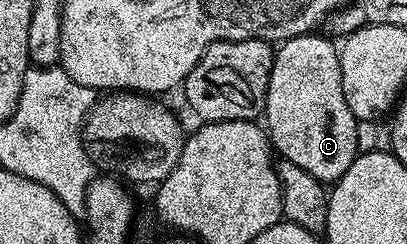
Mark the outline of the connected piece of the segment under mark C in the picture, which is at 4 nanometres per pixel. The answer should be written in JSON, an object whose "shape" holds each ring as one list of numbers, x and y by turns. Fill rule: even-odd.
{"shape":[[308,34,305,36,294,36,291,40,284,40,274,49,275,57,273,58,273,66,269,74,269,86,267,87,267,101,263,107,263,116,265,123,265,131,270,139,272,149,282,159,293,162,293,166,301,166,301,170,306,170,308,174,313,174,313,178,317,178,324,186,334,185,336,180,340,180,345,174,345,170,349,170,349,166,360,155,357,146,357,126,359,121,355,119,353,110,349,110,349,102,345,102,345,94,341,86,341,62,339,61,339,48,331,45,325,37,320,34]]}

